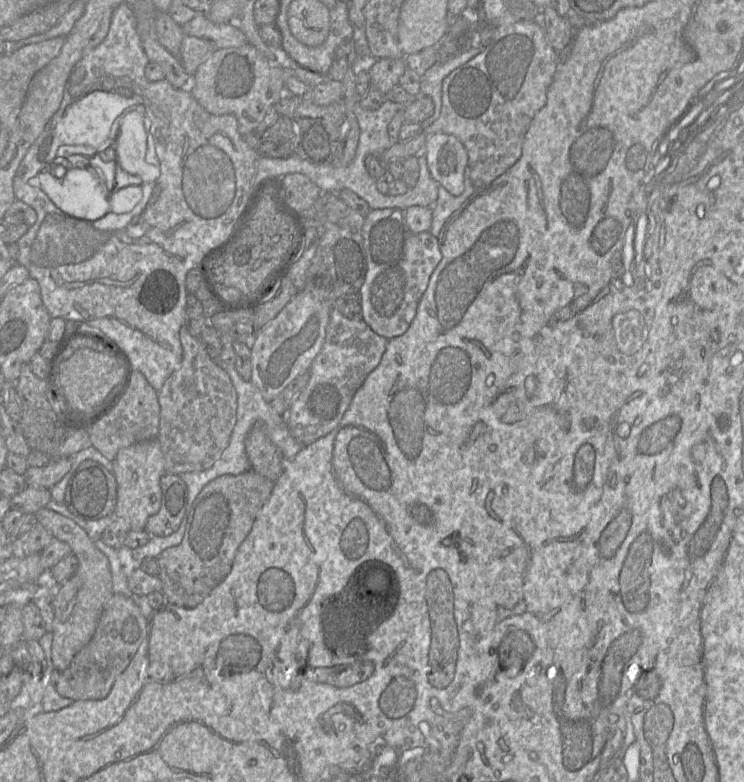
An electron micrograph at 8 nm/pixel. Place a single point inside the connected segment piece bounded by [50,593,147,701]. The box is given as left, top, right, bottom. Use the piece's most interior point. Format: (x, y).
(121, 628)

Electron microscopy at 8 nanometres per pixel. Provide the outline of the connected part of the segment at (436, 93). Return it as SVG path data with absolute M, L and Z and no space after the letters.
M485 47L469 48L445 62L436 62L420 78L420 94L429 96L434 104L434 111L430 117L425 119L421 125L422 129L435 122L441 112L442 107L442 83L443 80L455 69L462 66L470 59L483 51Z

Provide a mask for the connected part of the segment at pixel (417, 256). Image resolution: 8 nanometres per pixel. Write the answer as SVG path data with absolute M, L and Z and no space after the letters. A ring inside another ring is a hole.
M398 208L372 209L364 219L362 239L366 260L364 282L358 292L362 320L376 334L387 340L404 334L413 319L421 297L427 289L430 276L442 259L437 237L427 232L415 234L405 222L405 211Z

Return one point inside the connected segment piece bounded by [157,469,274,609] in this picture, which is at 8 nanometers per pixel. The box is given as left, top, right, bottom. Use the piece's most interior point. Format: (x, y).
(221, 517)

